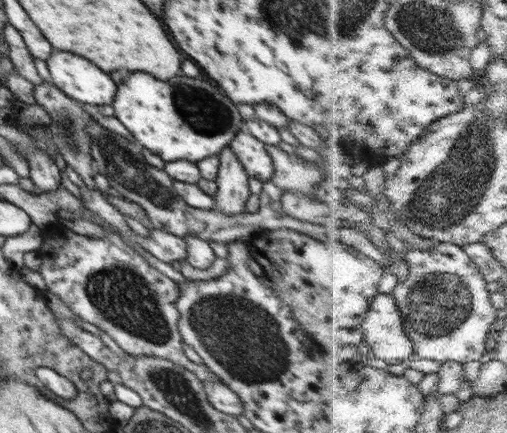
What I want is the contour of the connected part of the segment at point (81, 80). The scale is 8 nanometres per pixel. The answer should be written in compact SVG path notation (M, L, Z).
M52 50L46 63L52 84L70 98L97 107L112 104L116 96L114 80L86 58L62 50Z

